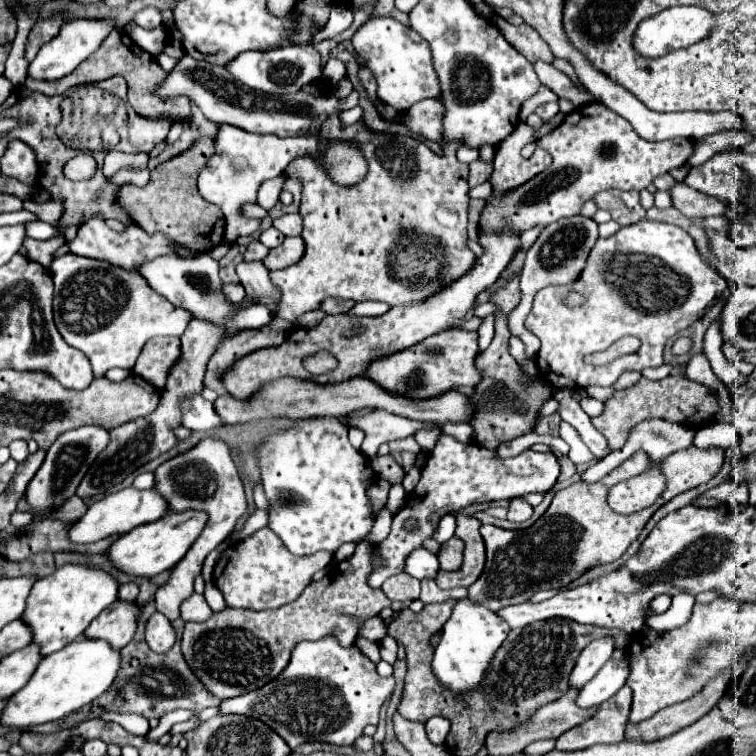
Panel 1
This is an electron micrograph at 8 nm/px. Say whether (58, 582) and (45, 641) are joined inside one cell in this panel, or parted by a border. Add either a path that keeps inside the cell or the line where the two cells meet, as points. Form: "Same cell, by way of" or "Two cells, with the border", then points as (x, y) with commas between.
Same cell, by way of (52, 612)

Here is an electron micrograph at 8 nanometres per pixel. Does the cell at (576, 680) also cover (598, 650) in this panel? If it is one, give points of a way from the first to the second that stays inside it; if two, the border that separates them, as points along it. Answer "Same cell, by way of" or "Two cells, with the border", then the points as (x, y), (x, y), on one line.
Same cell, by way of (593, 669)

